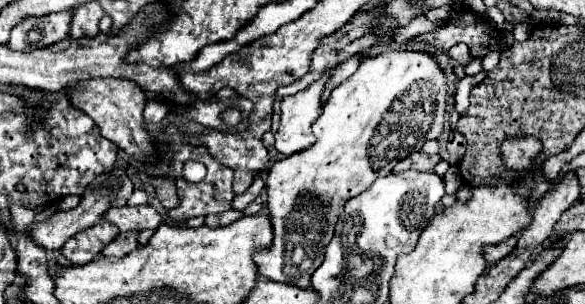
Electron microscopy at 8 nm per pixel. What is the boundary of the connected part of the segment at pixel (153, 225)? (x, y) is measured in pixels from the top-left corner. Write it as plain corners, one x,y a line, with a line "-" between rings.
137,205
137,207
111,207
105,211
105,221
119,227
119,231
143,231
143,229
157,229
163,223
163,217
151,205

